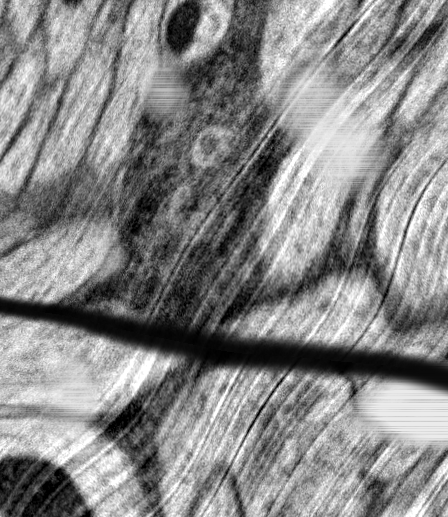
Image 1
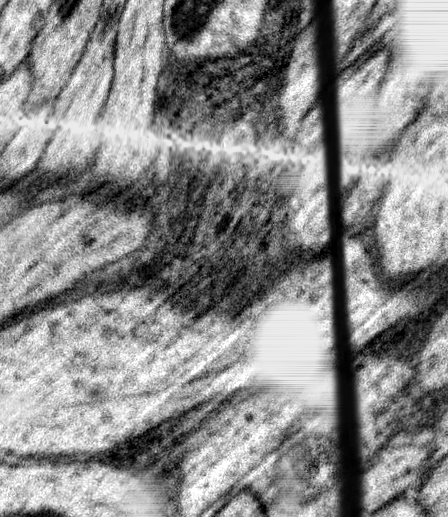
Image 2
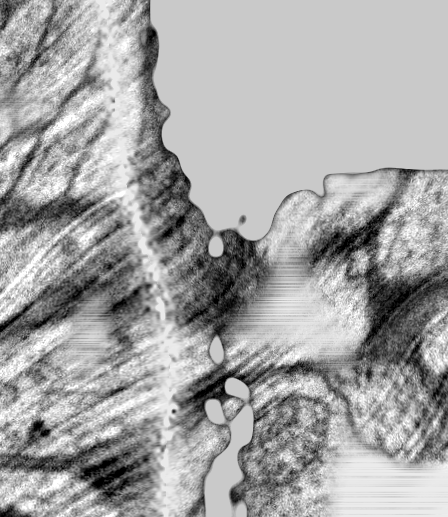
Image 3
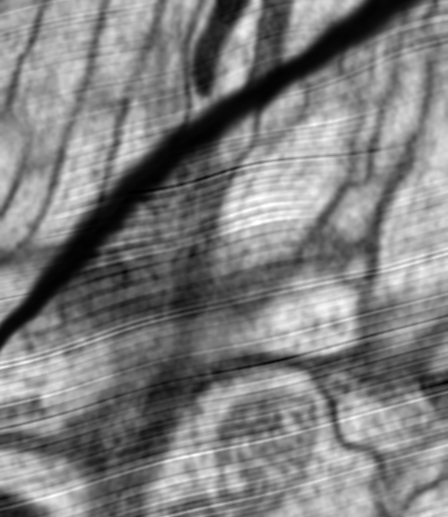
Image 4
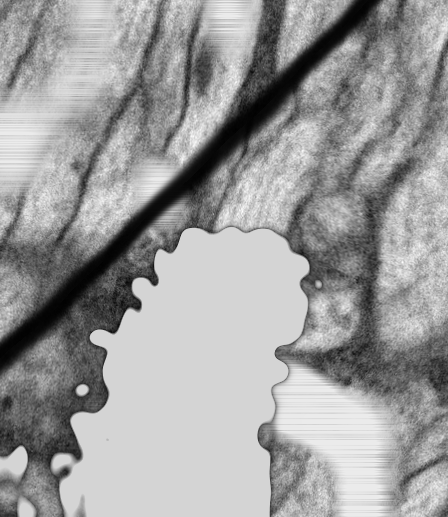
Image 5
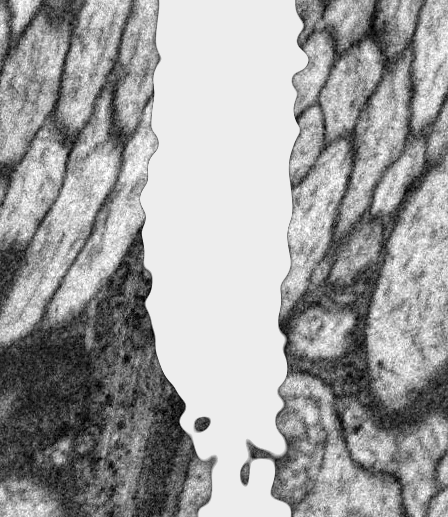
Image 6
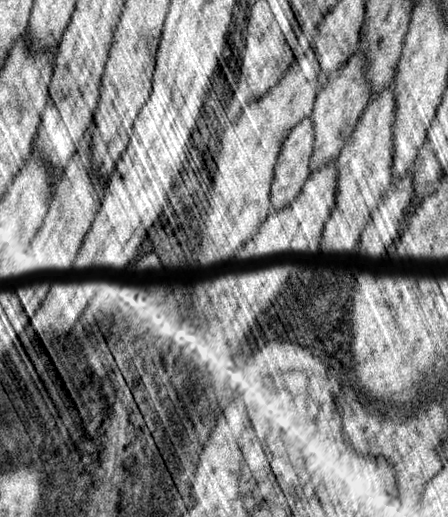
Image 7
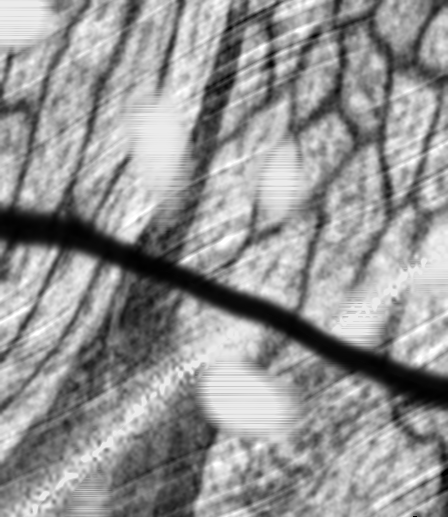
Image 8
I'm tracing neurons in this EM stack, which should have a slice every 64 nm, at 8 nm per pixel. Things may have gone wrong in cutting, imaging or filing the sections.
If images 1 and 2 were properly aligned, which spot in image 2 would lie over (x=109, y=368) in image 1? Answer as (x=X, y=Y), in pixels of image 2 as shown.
(x=126, y=404)

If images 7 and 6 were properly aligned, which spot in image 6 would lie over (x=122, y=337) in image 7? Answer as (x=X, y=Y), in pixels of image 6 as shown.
(x=113, y=357)

